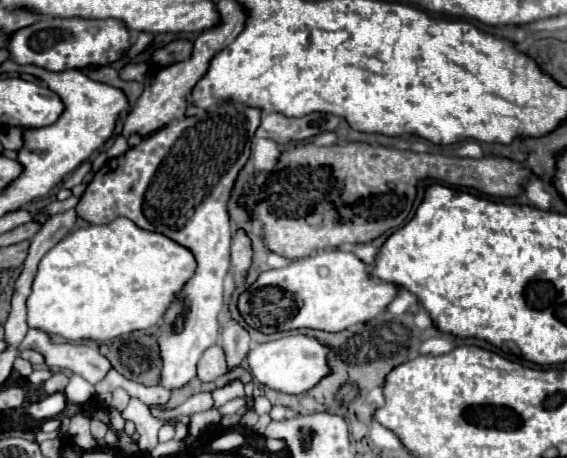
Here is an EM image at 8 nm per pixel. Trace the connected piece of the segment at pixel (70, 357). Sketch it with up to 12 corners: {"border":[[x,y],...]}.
{"border":[[29,328],[19,350],[41,352],[49,368],[97,384],[111,368],[97,348],[55,344]]}

